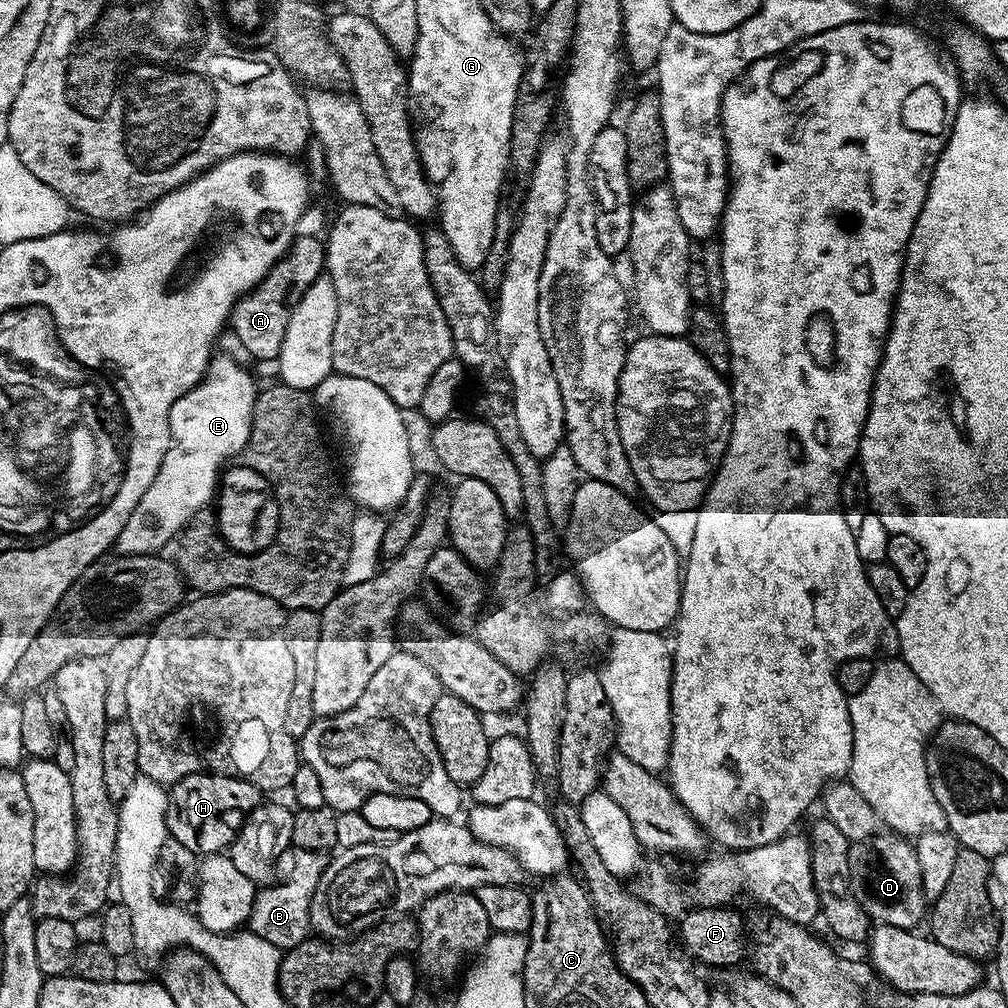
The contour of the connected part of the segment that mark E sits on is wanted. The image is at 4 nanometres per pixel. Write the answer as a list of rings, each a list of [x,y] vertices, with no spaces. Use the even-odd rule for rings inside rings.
[[[227,354],[217,355],[209,363],[203,380],[170,406],[172,444],[154,482],[150,482],[150,490],[142,494],[142,502],[134,506],[134,514],[130,514],[118,534],[114,548],[119,555],[159,553],[164,550],[160,548],[173,539],[172,544],[187,525],[207,509],[211,500],[213,503],[222,469],[243,450],[250,438],[258,383],[244,367]]]

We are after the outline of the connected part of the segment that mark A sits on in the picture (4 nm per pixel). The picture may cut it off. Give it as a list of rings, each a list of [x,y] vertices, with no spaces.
[[[297,235],[292,241],[286,255],[277,262],[271,270],[266,274],[266,278],[260,284],[257,284],[251,292],[245,296],[239,297],[236,304],[232,307],[230,317],[230,332],[238,338],[238,342],[242,342],[242,346],[246,346],[249,357],[256,360],[272,360],[275,361],[279,357],[282,350],[282,338],[286,338],[286,326],[290,326],[290,314],[294,310],[294,306],[298,306],[298,302],[302,298],[302,294],[306,294],[306,290],[310,290],[318,277],[325,275],[326,272],[326,244],[323,239],[320,240],[316,236]]]

